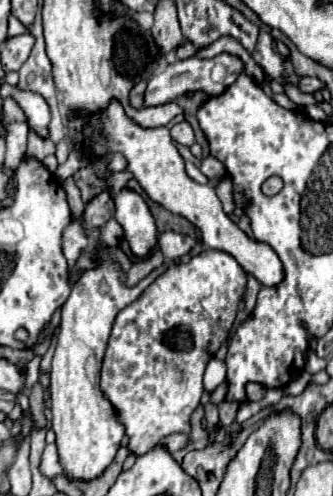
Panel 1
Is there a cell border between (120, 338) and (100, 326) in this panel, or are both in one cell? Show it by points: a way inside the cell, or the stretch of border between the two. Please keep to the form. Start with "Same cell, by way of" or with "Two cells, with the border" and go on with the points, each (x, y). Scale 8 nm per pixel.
Two cells, with the border (101, 389), (100, 373), (103, 358), (117, 314), (125, 306), (134, 302), (145, 290)

